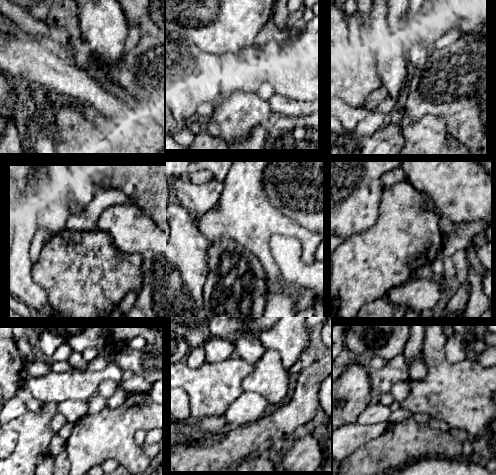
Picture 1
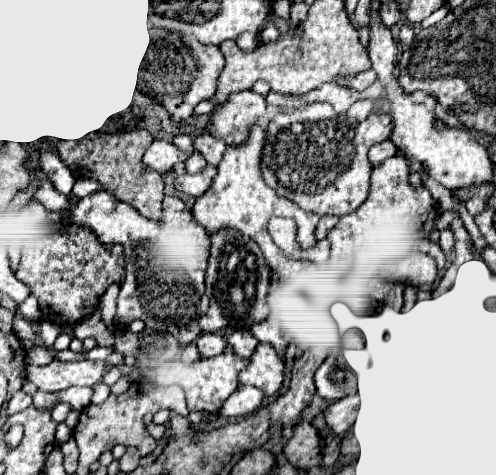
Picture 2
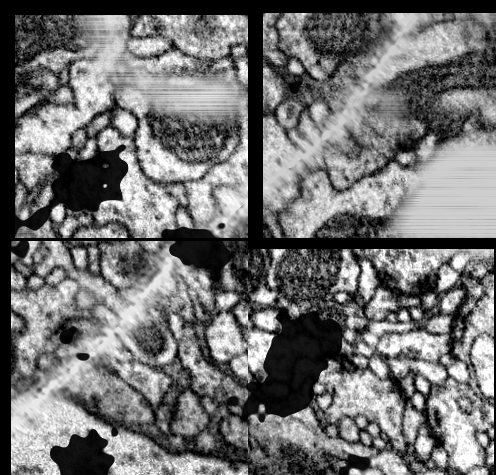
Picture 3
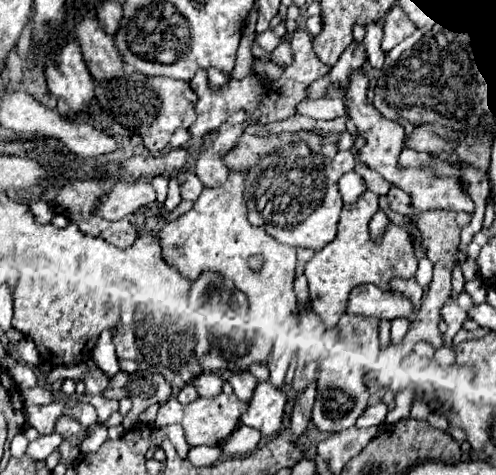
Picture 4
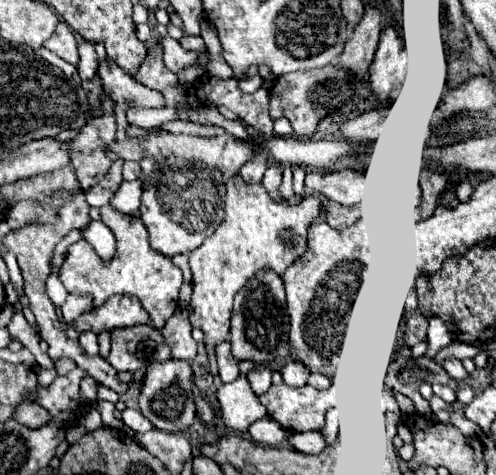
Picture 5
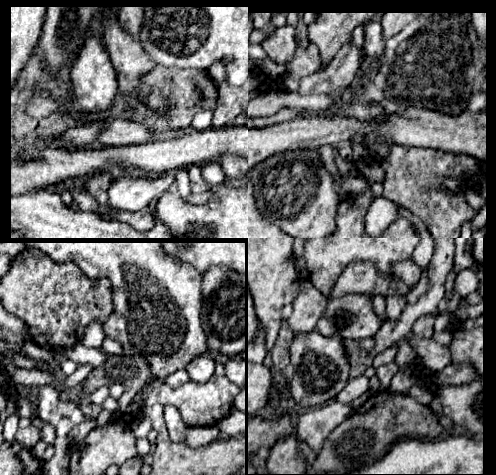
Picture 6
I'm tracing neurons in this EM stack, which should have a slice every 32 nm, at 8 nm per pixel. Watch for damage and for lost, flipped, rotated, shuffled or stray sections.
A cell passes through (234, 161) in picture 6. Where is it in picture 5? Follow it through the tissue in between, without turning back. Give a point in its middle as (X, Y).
(253, 172)

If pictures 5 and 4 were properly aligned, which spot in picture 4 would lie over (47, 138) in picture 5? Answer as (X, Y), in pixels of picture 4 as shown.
(419, 120)

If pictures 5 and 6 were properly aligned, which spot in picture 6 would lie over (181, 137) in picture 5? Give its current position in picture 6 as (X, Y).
(289, 124)

